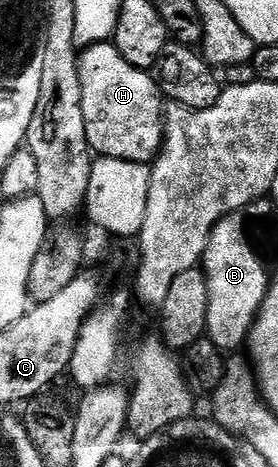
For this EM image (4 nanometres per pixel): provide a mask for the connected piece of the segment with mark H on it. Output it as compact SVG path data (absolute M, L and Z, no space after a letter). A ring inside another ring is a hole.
M114 41L98 42L86 47L79 55L79 71L83 85L83 115L85 116L85 136L96 155L130 162L154 163L163 147L163 120L165 99L159 85L148 71L133 68L121 52L117 52Z

